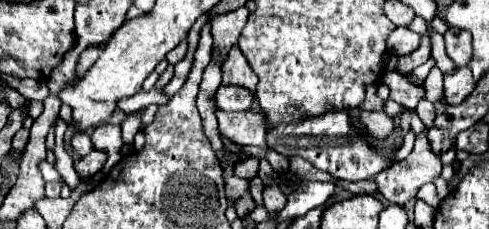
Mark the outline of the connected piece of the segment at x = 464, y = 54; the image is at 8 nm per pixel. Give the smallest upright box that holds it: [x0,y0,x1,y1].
[445,28,471,66]

